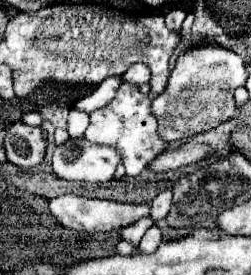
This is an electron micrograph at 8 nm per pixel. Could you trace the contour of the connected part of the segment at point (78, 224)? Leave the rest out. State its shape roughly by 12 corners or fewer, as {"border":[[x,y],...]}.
{"border":[[59,195],[49,201],[73,231],[107,233],[149,215],[147,205]]}

